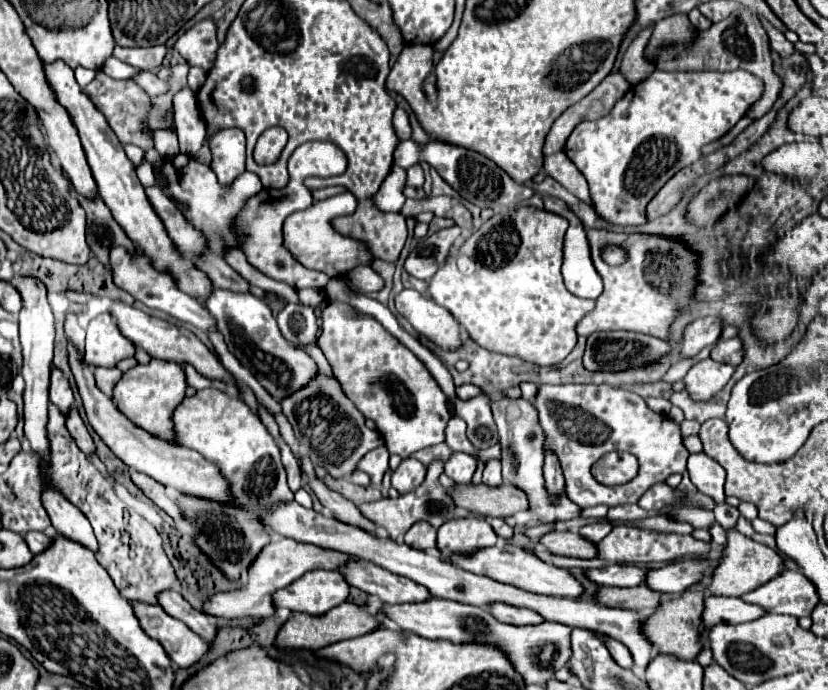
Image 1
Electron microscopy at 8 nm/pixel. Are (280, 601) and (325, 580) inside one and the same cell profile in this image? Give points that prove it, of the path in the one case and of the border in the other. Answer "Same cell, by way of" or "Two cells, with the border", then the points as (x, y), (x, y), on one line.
Same cell, by way of (293, 600), (316, 578)

